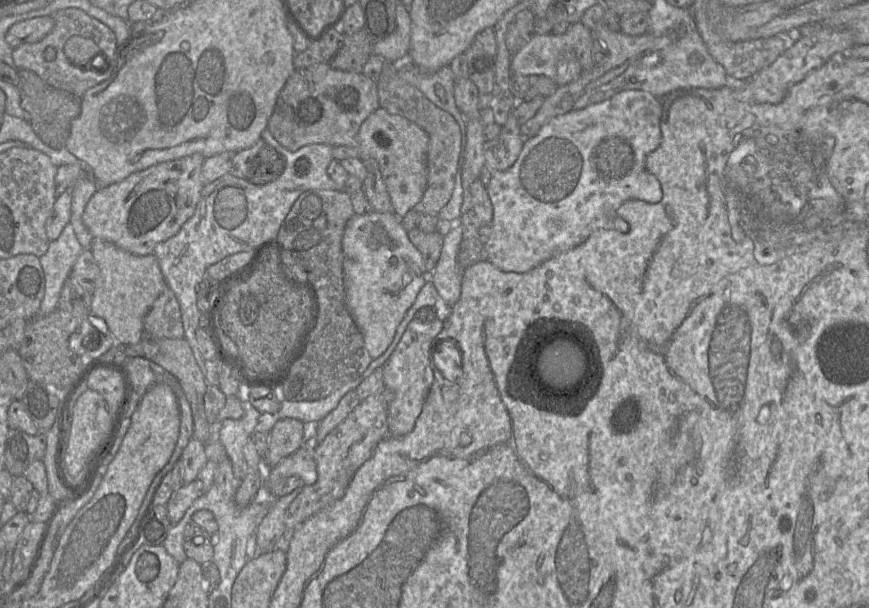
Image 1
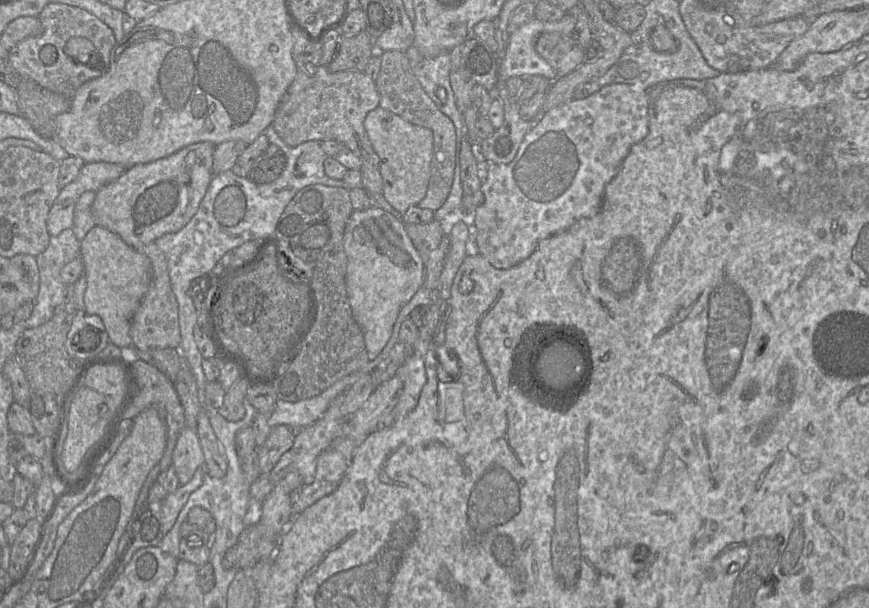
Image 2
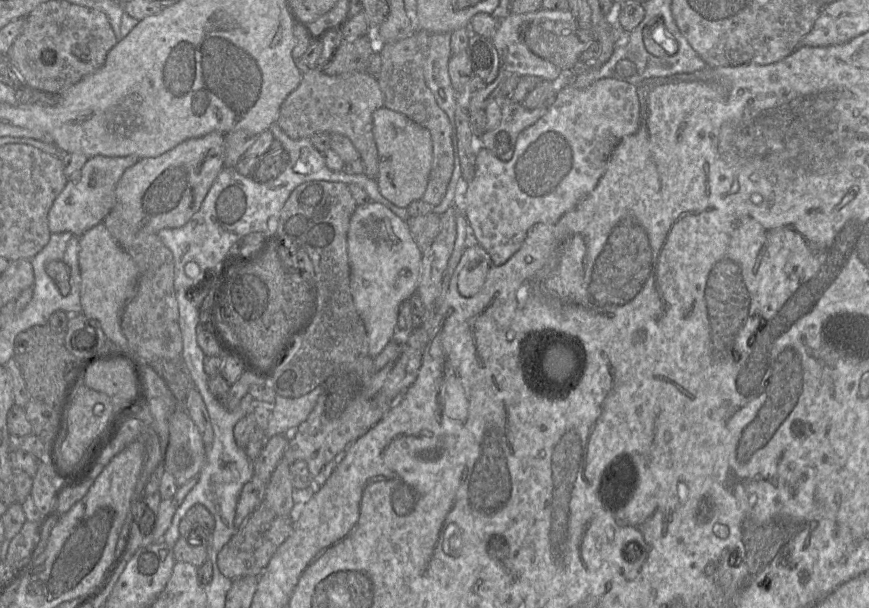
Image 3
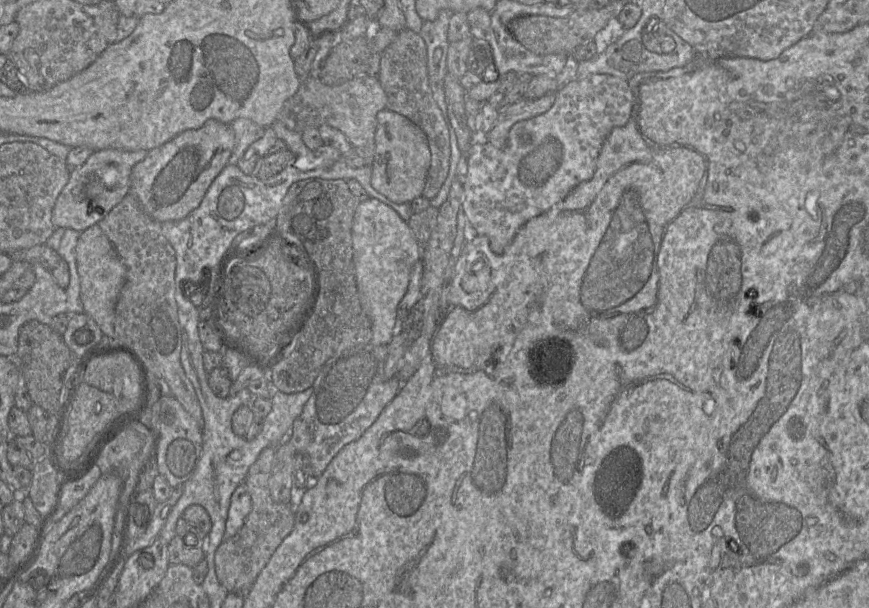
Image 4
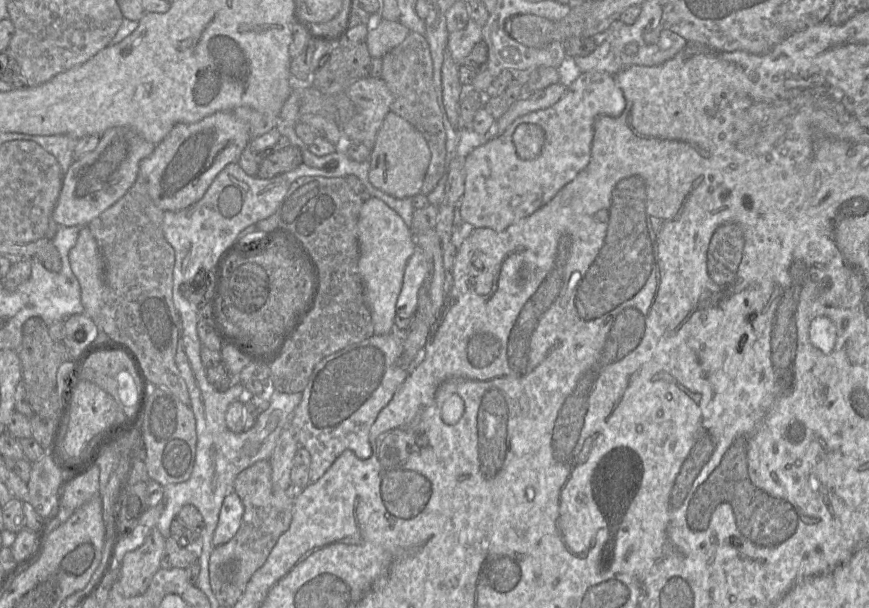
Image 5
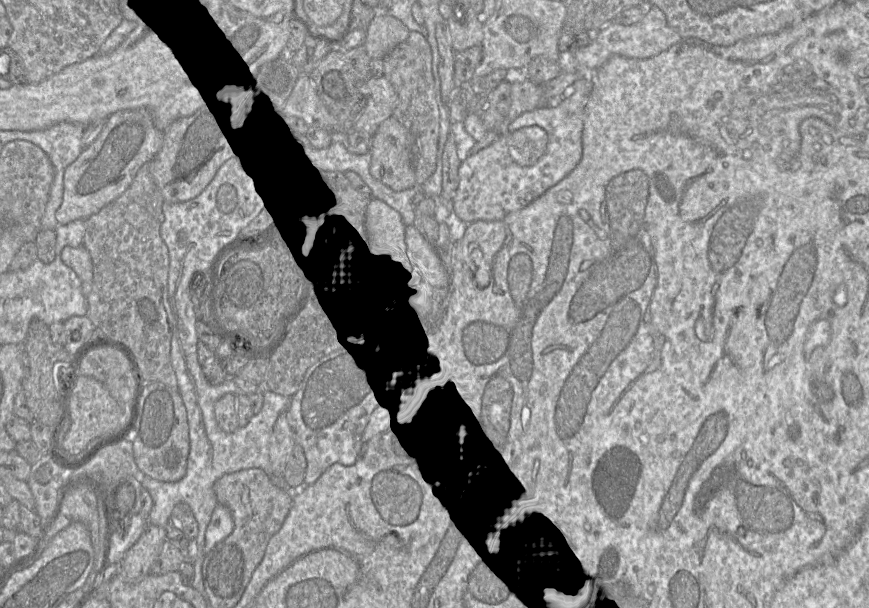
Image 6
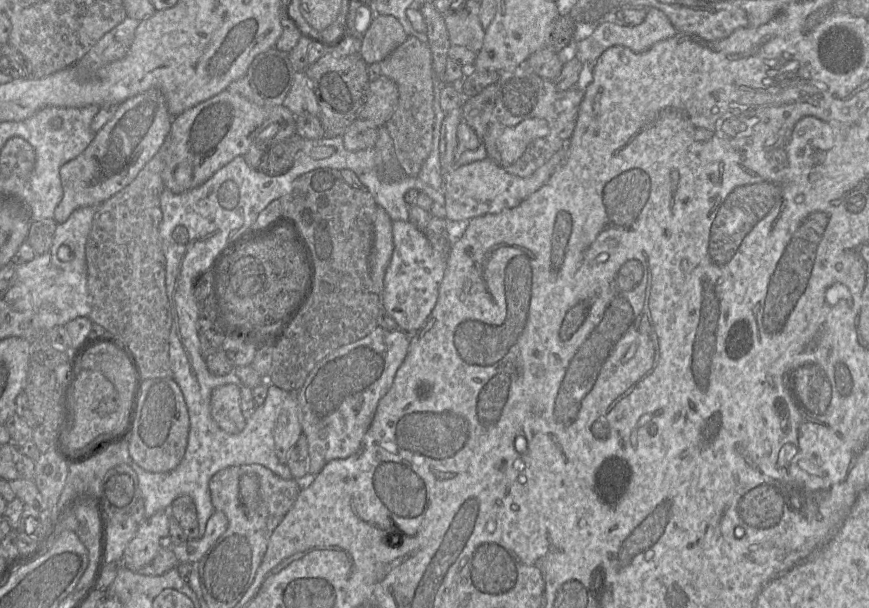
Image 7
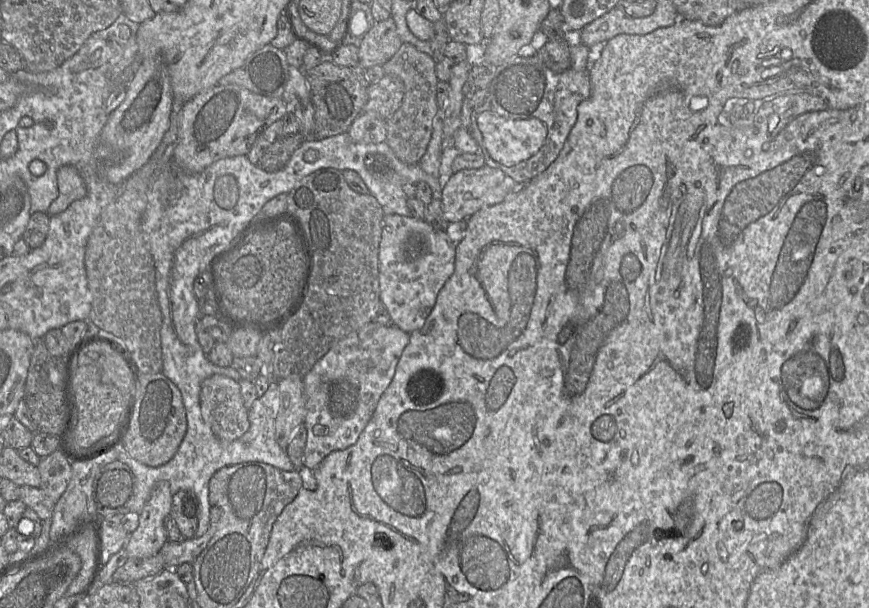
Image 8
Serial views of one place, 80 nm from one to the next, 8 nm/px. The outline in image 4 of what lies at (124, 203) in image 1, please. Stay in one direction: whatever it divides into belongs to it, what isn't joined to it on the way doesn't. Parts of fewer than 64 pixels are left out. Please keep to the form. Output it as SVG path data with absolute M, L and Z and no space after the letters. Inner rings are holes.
M209 119L202 127L185 130L163 145L148 151L146 157L132 169L129 193L137 198L143 211L152 219L160 223L182 220L200 205L213 180L230 163L234 146L235 135L231 125Z

